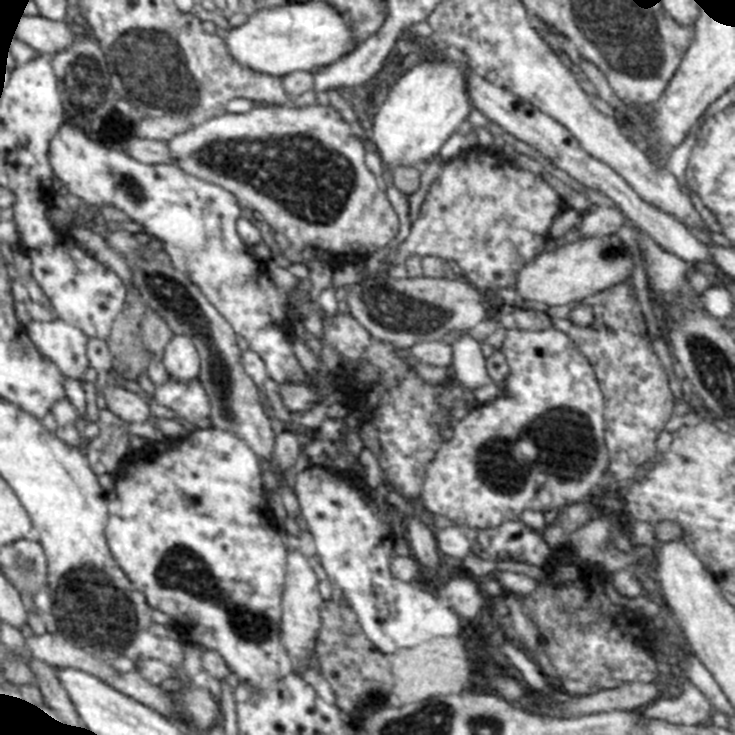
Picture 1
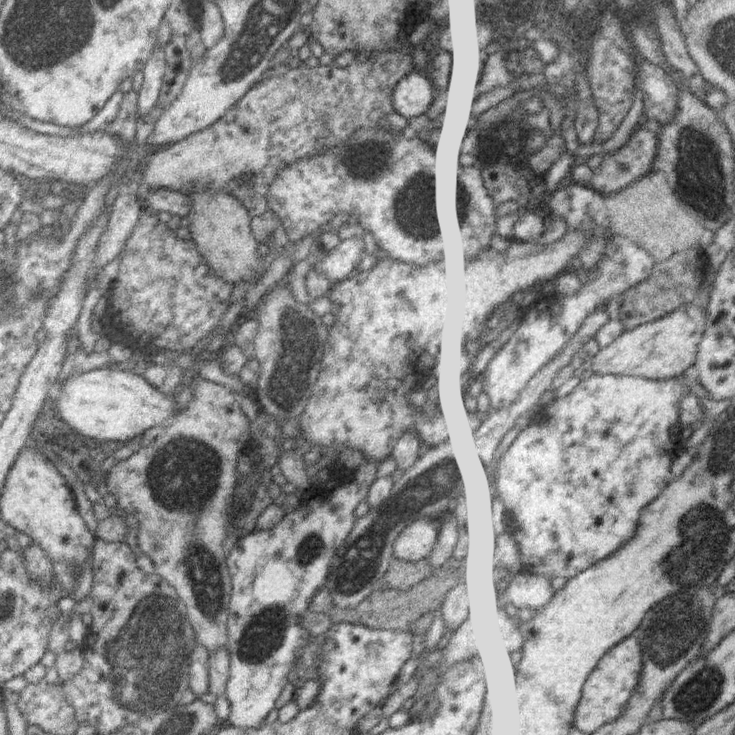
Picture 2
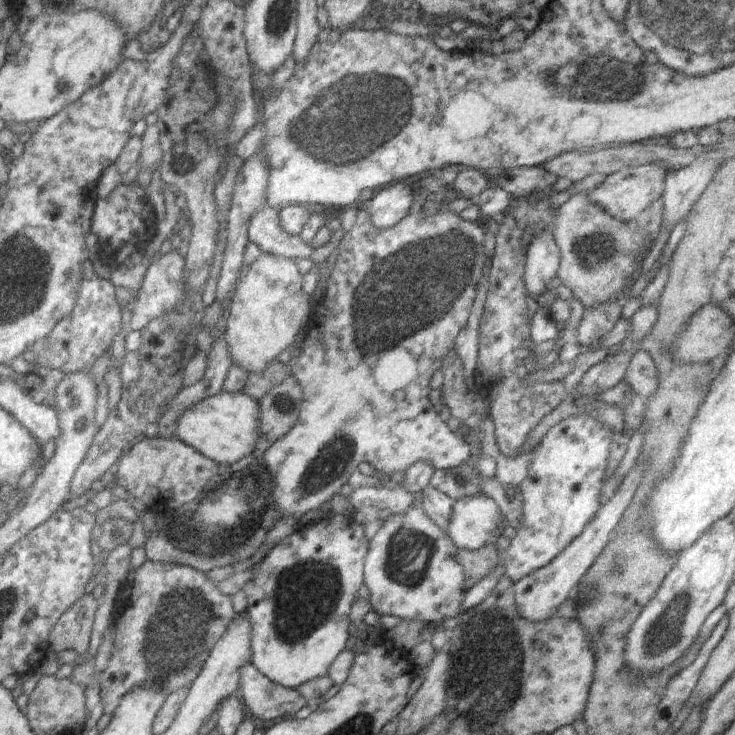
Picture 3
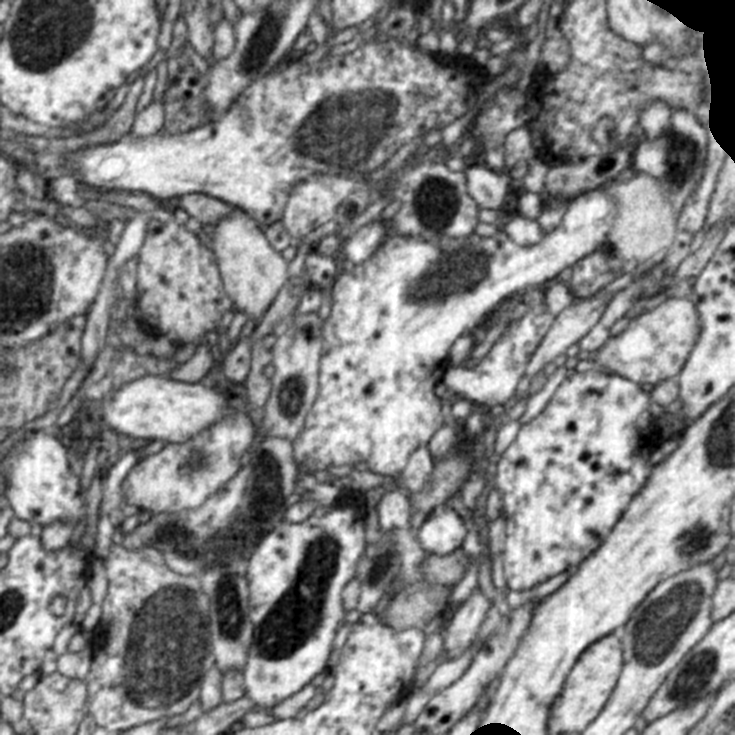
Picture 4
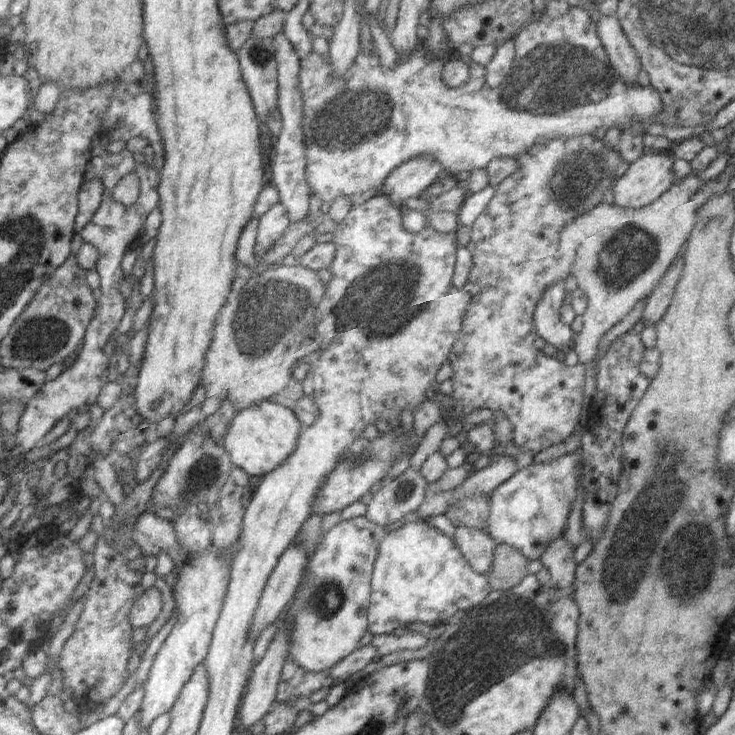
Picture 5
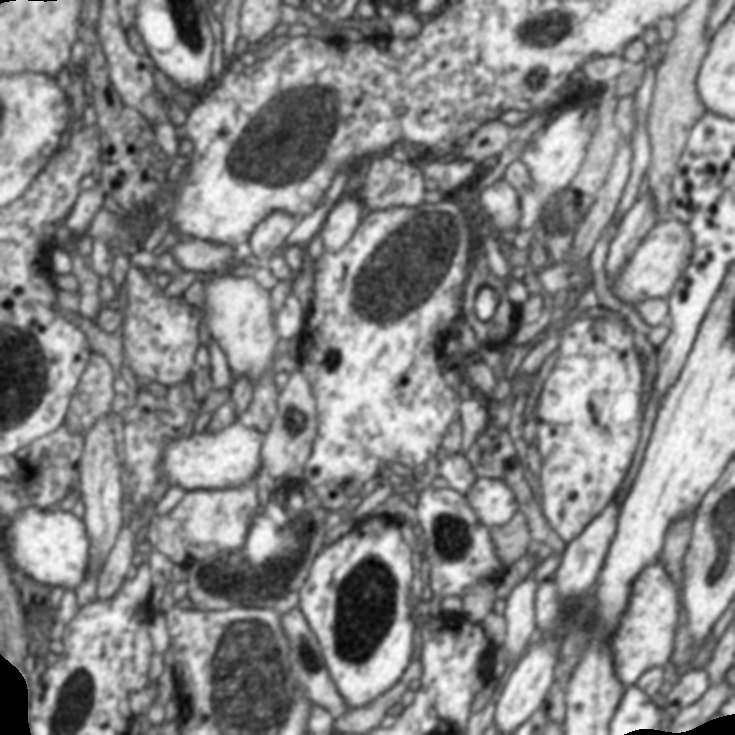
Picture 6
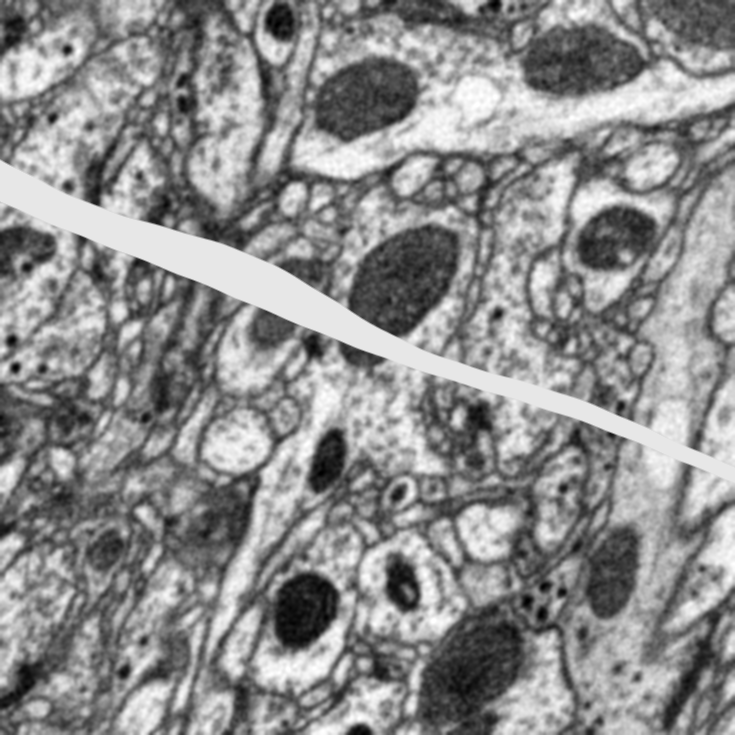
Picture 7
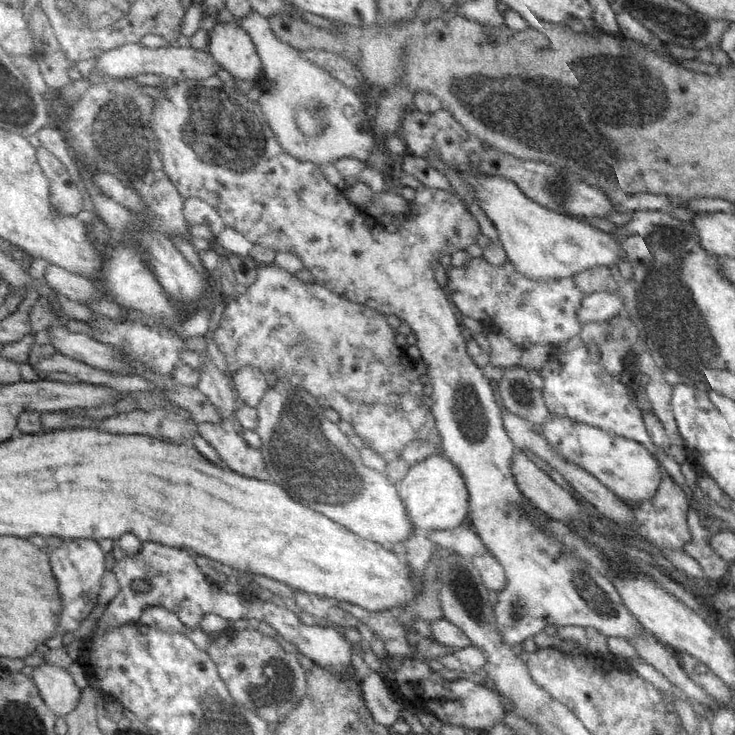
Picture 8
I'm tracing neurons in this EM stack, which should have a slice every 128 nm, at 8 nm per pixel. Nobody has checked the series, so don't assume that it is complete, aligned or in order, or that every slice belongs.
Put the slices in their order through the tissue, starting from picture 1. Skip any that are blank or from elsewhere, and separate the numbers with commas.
1, 2, 4, 6, 3, 7, 5, 8

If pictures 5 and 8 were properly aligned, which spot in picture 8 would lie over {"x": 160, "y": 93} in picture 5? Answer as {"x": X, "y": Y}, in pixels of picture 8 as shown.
{"x": 64, "y": 522}

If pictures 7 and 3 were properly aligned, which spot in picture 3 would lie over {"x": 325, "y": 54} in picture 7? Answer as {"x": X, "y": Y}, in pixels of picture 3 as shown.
{"x": 318, "y": 71}

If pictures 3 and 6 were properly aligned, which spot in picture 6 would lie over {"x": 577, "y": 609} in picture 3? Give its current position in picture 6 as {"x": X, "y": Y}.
{"x": 631, "y": 548}

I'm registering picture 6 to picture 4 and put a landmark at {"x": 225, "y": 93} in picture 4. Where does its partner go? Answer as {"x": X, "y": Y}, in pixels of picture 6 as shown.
{"x": 160, "y": 138}

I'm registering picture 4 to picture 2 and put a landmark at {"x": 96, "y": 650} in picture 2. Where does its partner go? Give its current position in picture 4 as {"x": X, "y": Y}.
{"x": 101, "y": 650}

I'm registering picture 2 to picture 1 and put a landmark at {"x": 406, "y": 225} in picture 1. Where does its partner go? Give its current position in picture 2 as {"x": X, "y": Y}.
{"x": 204, "y": 375}

